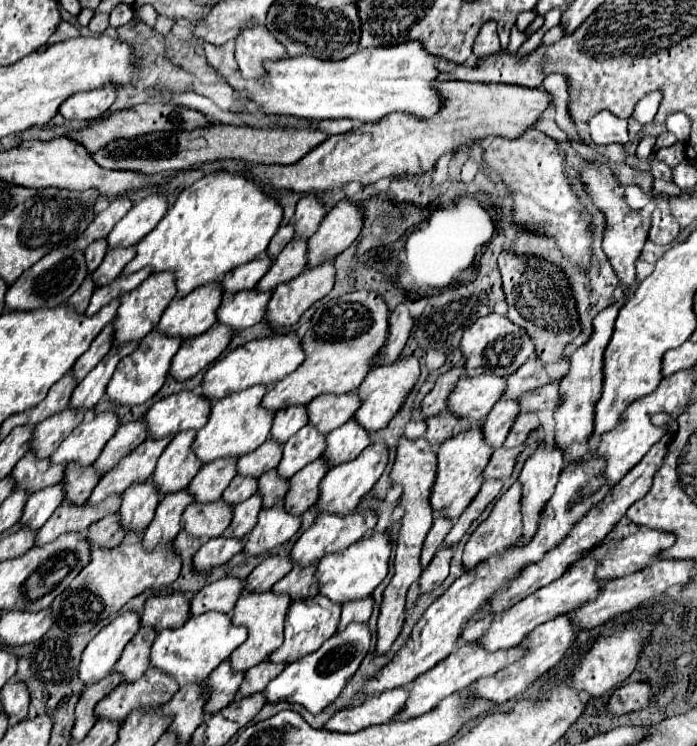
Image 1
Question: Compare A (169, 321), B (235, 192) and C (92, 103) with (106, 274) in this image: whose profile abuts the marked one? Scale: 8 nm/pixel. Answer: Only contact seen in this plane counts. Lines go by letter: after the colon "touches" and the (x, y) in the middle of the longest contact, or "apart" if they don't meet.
A: apart
B: touches (129, 261)
C: apart

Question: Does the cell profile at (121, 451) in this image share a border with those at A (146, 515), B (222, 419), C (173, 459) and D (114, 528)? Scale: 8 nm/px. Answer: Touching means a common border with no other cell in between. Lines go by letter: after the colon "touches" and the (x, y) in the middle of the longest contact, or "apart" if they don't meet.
A: apart
B: apart
C: apart
D: apart

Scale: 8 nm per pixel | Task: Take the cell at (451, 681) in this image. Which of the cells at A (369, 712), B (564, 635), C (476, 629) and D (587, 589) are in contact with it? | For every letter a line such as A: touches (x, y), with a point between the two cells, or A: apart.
A: touches (404, 704)
B: touches (498, 670)
C: touches (468, 641)
D: touches (493, 651)

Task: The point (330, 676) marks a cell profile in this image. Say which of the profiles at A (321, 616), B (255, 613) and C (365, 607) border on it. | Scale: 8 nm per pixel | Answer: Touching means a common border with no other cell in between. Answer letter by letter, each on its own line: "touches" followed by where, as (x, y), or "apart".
A: touches (314, 650)
B: apart
C: touches (352, 622)

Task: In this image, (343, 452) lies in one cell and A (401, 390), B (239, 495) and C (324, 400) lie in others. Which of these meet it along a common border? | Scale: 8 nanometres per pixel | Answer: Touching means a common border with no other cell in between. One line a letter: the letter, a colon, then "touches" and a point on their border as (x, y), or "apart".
A: touches (361, 426)
B: apart
C: touches (339, 426)

